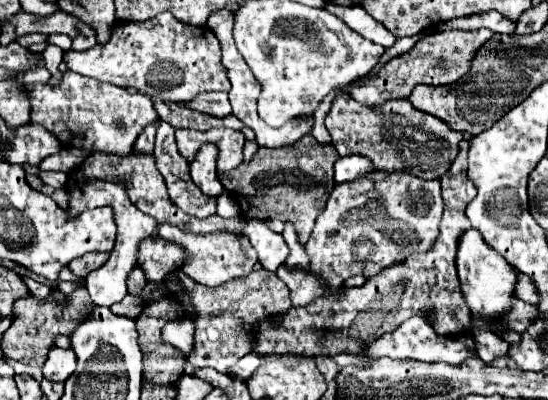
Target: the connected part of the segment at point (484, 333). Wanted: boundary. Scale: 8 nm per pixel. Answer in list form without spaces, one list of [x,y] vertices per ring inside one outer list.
[[[471,329],[473,333],[473,339],[475,339],[475,345],[477,345],[477,351],[479,351],[479,357],[485,361],[485,363],[491,363],[495,357],[503,357],[509,349],[509,343],[499,337],[497,333],[491,333],[487,329]]]

